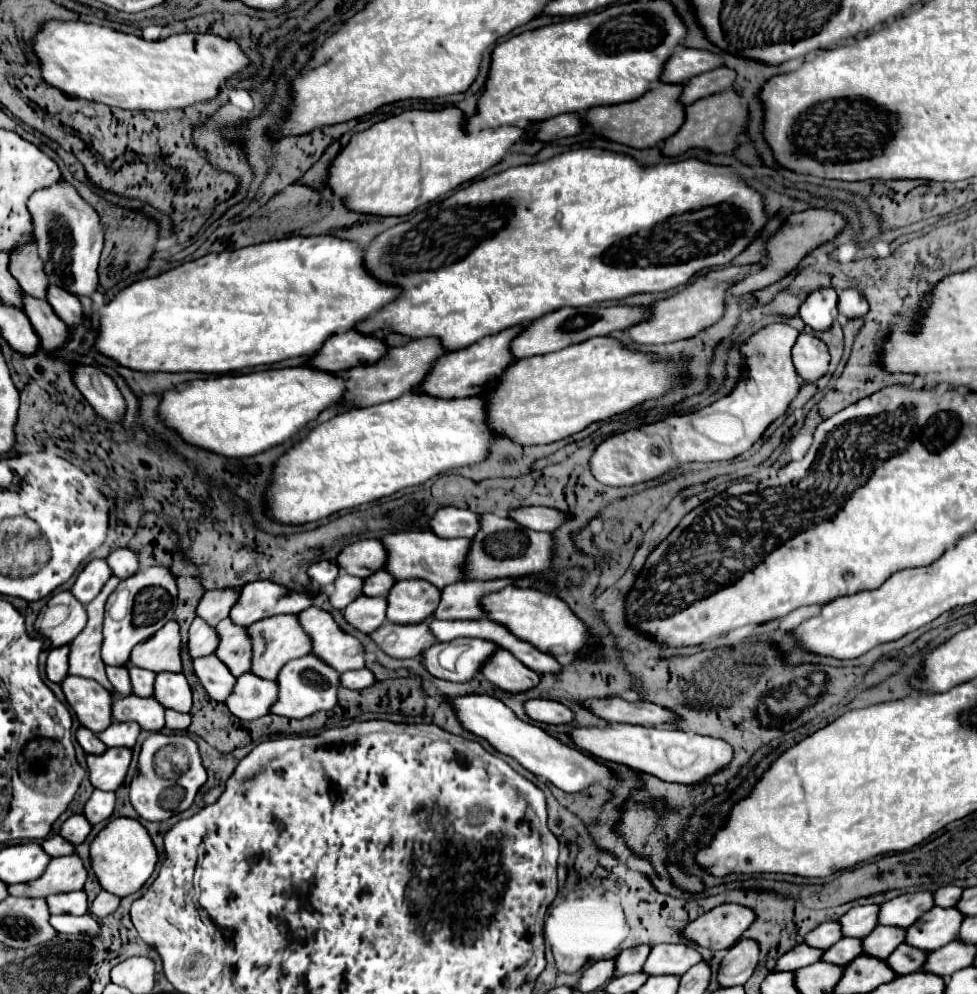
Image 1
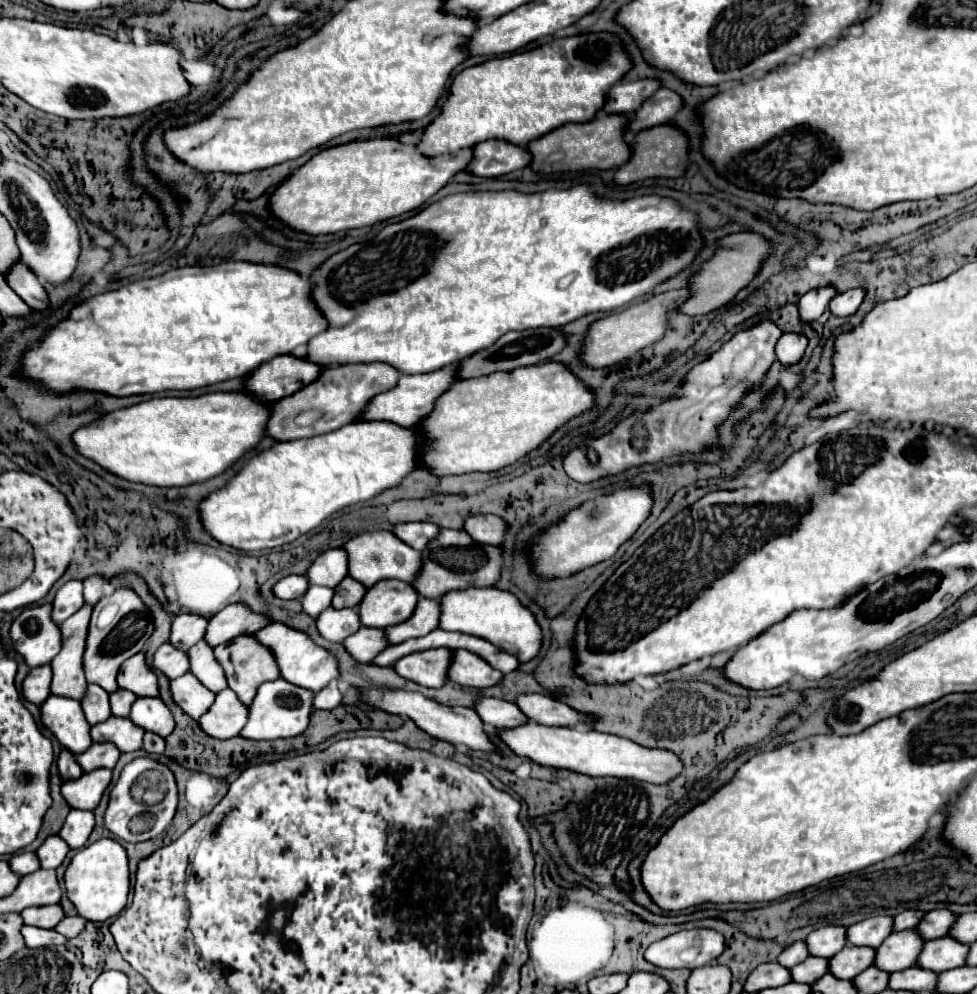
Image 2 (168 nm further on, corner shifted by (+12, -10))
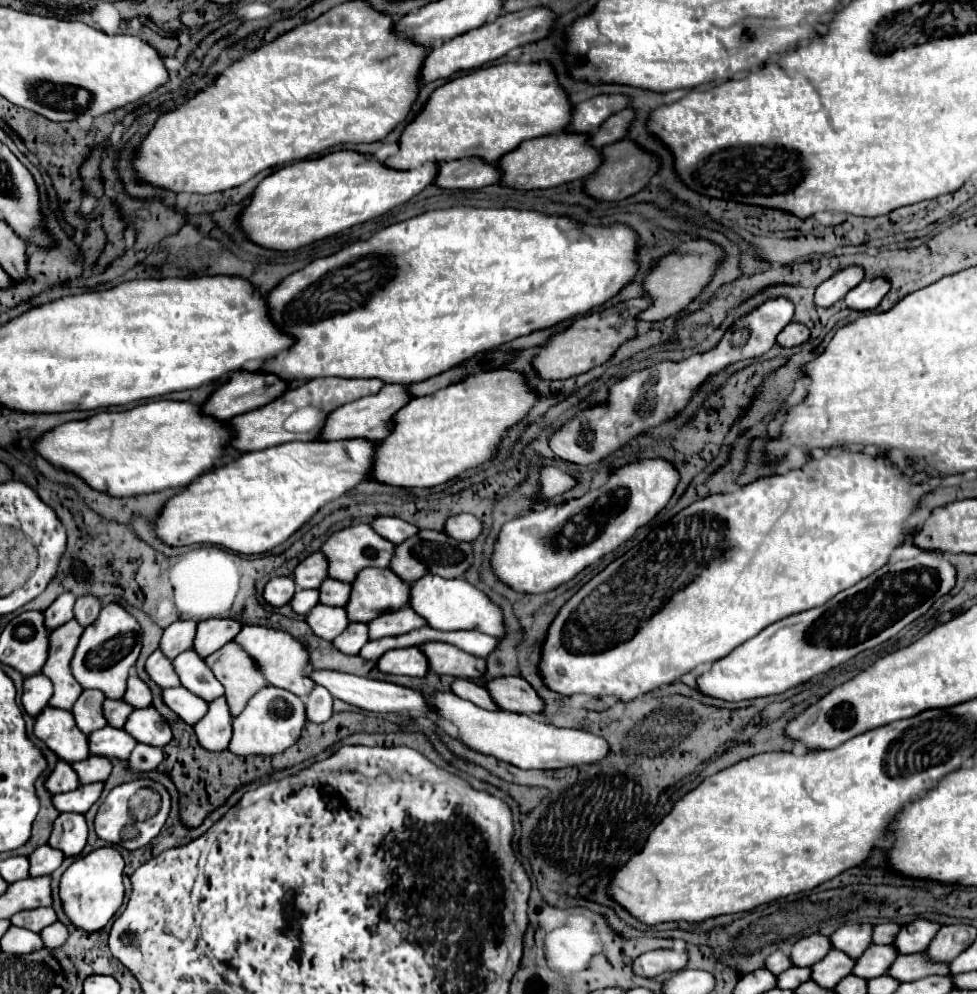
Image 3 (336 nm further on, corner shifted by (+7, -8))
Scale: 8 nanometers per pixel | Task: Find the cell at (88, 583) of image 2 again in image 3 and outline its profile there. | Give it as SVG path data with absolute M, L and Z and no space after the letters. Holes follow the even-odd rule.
M85 595L85 597L79 597L75 601L75 607L73 607L73 613L75 613L75 621L81 625L81 627L87 627L91 625L97 615L101 611L101 601L93 595Z

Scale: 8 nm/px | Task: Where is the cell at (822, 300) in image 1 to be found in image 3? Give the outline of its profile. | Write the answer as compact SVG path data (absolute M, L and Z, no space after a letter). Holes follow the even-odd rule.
M845 267L839 269L833 277L823 281L815 291L815 303L819 307L831 307L833 303L841 301L855 285L859 285L865 277L865 271L861 267Z

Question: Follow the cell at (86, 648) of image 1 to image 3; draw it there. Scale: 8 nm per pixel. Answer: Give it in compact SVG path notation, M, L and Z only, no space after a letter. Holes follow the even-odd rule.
M75 619L61 625L53 633L49 633L49 657L41 673L49 677L53 683L53 697L49 699L49 705L55 709L69 711L83 691L69 669L69 663L81 633L83 633L83 627Z

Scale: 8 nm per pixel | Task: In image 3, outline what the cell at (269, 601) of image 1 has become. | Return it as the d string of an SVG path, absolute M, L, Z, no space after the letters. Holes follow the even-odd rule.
M205 619L197 623L197 635L193 639L193 651L199 657L207 657L229 643L241 631L241 623L233 619Z

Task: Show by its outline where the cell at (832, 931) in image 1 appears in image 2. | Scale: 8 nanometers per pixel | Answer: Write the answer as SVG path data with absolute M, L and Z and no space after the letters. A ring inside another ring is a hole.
M794 941L792 945L788 945L788 947L780 953L778 963L780 963L780 965L784 965L784 967L788 967L788 969L792 969L794 965L802 963L806 957L808 957L806 941Z

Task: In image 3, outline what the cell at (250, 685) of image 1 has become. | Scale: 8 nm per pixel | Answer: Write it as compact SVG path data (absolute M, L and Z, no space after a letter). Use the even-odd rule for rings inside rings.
M219 697L215 701L209 703L209 711L207 715L195 723L195 735L197 735L197 741L203 749L209 749L209 751L221 751L225 749L225 745L229 745L229 739L231 739L231 713L229 713L229 707L227 707L227 701L225 697Z

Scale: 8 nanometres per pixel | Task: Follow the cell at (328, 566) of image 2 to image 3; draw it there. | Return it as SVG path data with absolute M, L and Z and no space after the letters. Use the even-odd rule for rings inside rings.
M321 553L309 555L293 571L297 589L319 589L323 579L327 579L327 561Z

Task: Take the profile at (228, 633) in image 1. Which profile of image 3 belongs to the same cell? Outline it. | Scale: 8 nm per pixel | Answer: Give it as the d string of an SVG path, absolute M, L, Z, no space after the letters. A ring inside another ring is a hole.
M193 649L179 653L173 659L173 669L177 671L177 677L185 689L189 689L193 695L205 699L211 703L213 699L221 697L225 693L223 685L213 677L209 667Z

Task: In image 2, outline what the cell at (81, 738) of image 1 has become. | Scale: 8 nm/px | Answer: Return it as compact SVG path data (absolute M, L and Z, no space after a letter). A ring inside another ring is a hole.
M62 749L60 757L58 757L58 771L60 771L62 779L76 779L84 773L82 767L76 763L76 757L68 749Z

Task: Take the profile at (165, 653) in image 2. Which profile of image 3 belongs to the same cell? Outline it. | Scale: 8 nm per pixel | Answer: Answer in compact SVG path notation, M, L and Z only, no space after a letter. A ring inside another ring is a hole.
M159 649L147 659L145 671L147 671L149 679L151 679L155 685L159 685L161 689L179 685L179 679L177 679L177 673L173 671L171 661L169 661L165 655L161 655Z

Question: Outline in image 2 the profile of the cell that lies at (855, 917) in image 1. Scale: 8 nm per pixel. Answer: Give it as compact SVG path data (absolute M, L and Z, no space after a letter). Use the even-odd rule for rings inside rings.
M836 925L820 927L808 935L806 945L808 945L810 955L830 959L846 945L846 927L836 927Z

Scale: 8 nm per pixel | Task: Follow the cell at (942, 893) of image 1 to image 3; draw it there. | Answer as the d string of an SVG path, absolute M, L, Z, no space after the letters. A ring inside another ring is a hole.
M883 923L883 925L875 925L873 927L873 937L871 943L873 945L891 945L895 935L899 931L897 923Z

